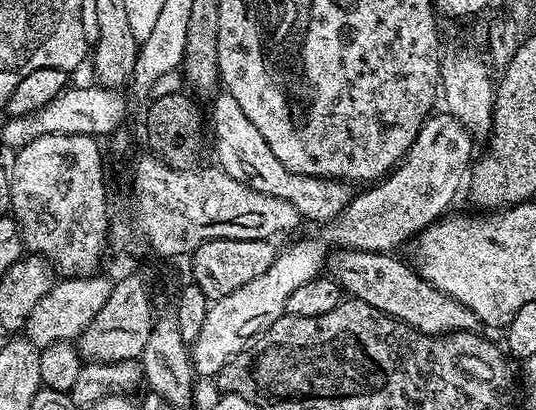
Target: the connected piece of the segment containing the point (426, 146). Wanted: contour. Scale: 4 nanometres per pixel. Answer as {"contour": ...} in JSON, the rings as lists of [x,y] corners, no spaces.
{"contour":[[[434,117],[427,118],[406,158],[381,181],[367,186],[351,198],[346,210],[329,228],[335,248],[351,251],[390,253],[405,239],[413,240],[425,227],[437,223],[451,210],[454,198],[463,194],[468,172],[475,158],[475,140],[459,123],[438,127]]]}

